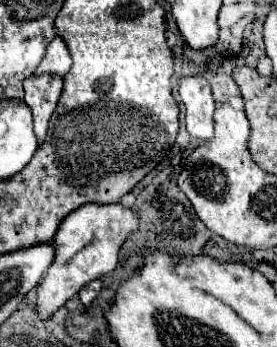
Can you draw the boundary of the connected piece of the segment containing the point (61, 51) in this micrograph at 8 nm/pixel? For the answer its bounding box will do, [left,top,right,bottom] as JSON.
[37,34,71,74]

